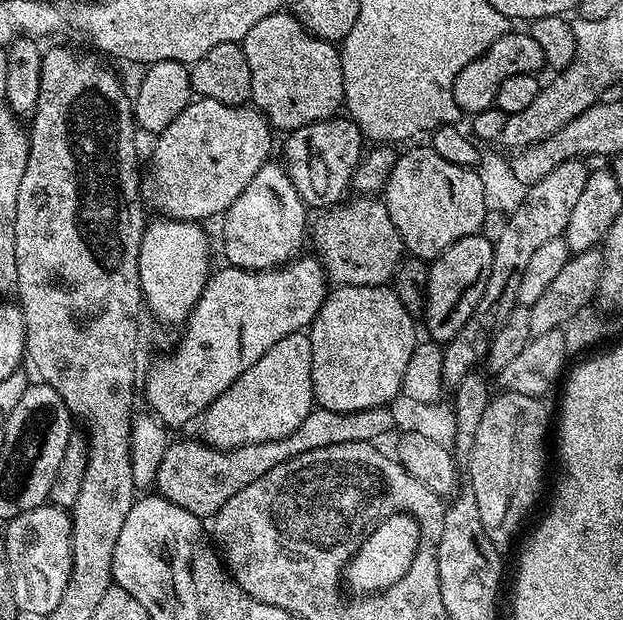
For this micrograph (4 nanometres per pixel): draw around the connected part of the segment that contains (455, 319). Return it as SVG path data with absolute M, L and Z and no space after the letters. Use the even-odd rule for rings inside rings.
M480 235L459 239L433 258L429 265L429 283L423 306L425 329L429 332L426 334L432 340L447 343L456 333L463 331L463 323L475 315L475 307L479 307L479 299L483 299L483 290L491 275L492 258L493 242Z

